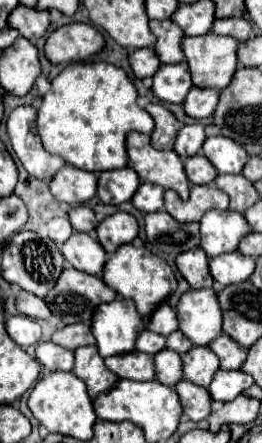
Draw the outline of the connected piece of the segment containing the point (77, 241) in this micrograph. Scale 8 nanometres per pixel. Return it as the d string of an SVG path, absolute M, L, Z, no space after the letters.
M73 233L61 247L61 253L69 265L89 275L103 277L103 267L107 261L107 253L101 243L89 233Z

